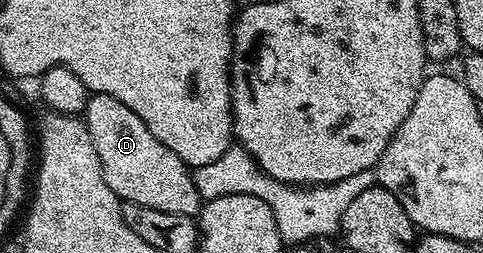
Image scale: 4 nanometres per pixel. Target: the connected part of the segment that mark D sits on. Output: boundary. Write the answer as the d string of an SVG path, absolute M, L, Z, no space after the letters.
M94 93L85 105L83 120L89 128L91 143L95 143L103 179L107 179L107 187L117 197L143 207L155 207L155 211L175 211L175 215L192 218L200 214L203 202L199 191L195 191L190 166L171 147L163 147L131 107L123 107L111 95Z

